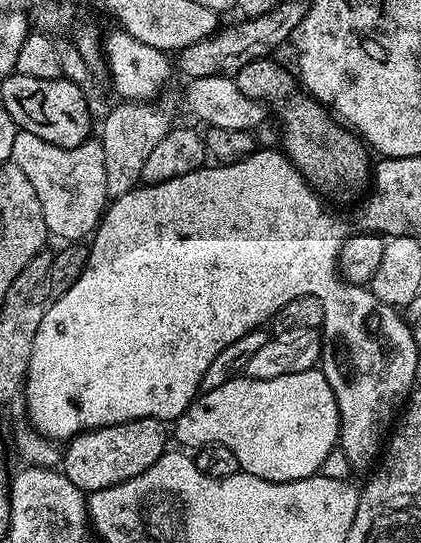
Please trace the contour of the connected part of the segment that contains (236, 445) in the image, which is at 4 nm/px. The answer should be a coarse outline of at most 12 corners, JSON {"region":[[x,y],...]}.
{"region":[[317,367],[239,374],[173,421],[186,450],[228,446],[241,471],[296,482],[338,448]]}

